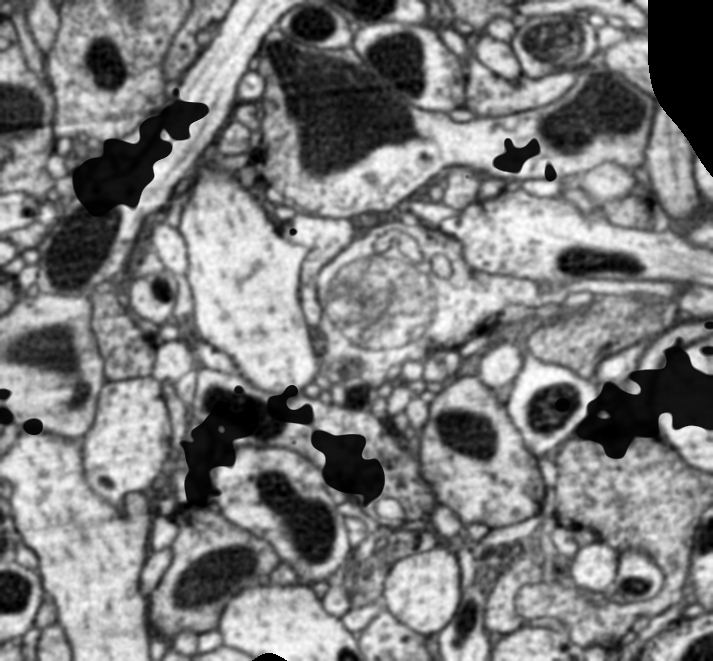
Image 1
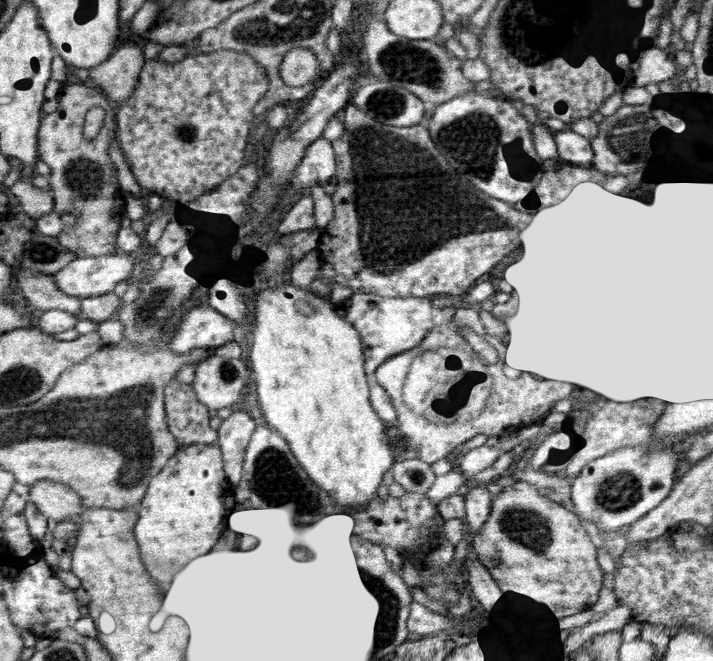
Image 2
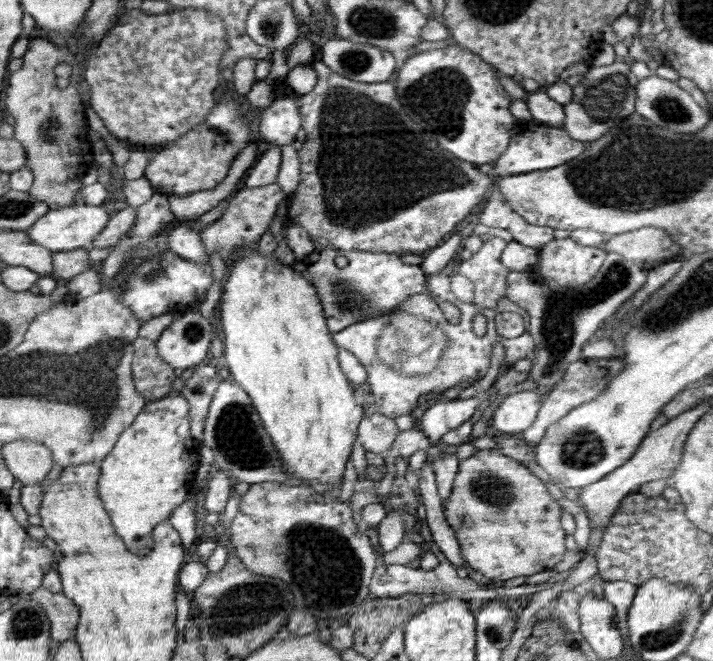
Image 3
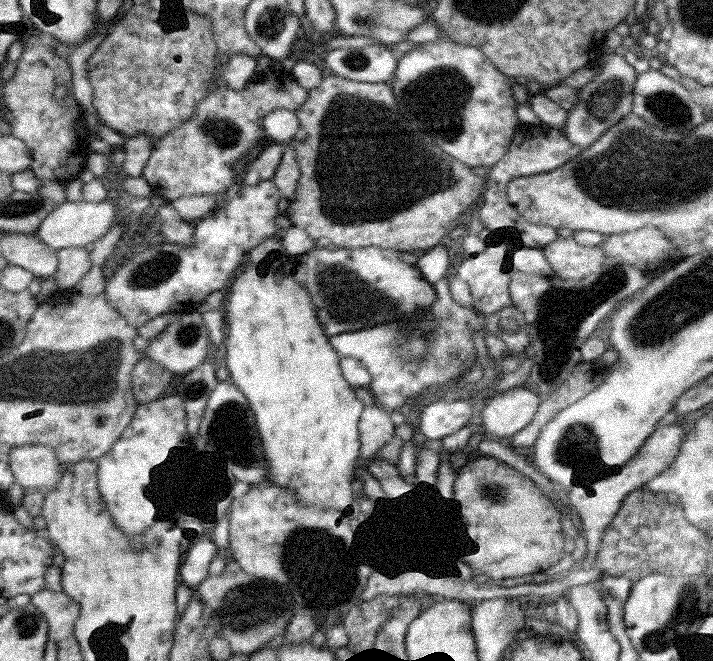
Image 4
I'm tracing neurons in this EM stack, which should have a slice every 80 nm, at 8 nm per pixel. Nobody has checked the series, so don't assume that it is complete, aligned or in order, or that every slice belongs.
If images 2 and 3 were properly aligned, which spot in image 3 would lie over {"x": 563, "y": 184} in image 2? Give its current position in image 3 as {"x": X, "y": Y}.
{"x": 532, "y": 143}

